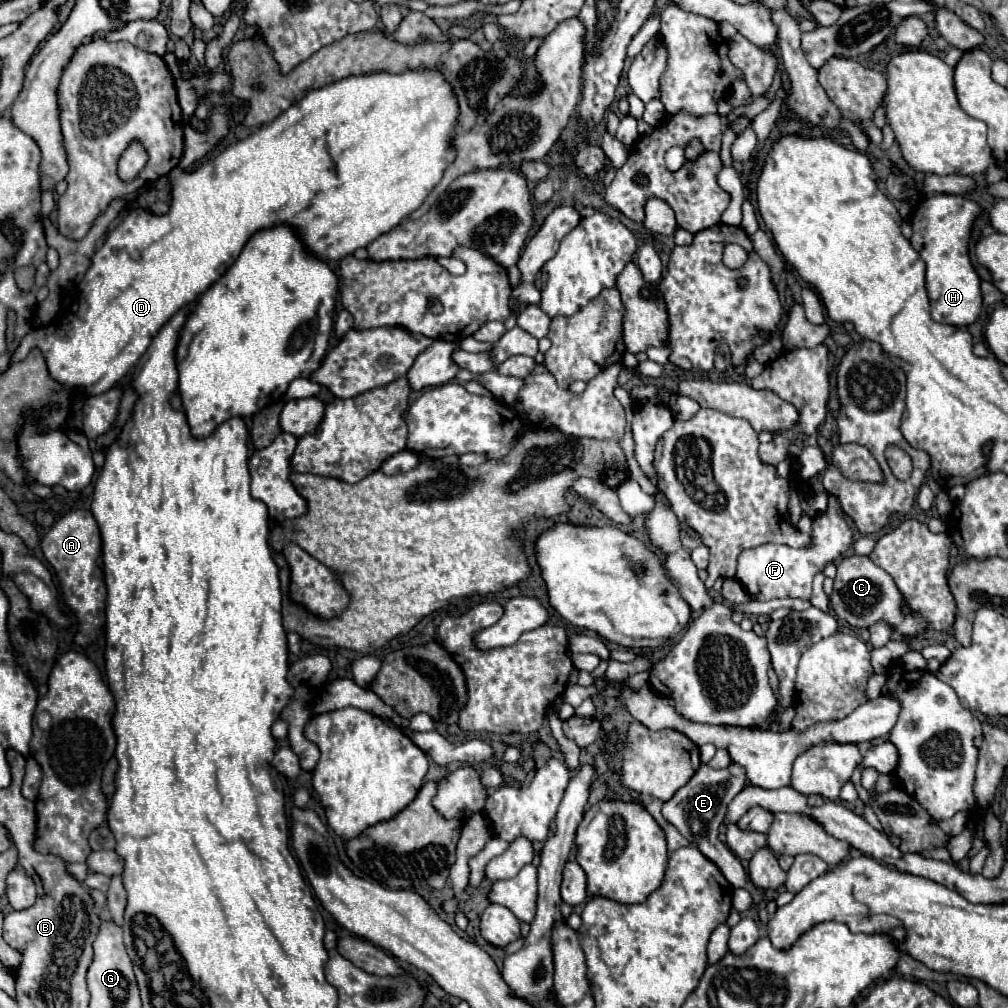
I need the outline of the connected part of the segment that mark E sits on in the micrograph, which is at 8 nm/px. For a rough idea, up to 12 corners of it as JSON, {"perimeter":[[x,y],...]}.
{"perimeter":[[743,766],[697,774],[663,804],[663,818],[733,888],[741,860],[719,842],[727,804],[745,788]]}

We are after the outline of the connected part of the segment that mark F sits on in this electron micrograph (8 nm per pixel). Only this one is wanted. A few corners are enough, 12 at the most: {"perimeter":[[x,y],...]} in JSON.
{"perimeter":[[839,504],[809,548],[743,550],[735,578],[755,600],[811,598],[811,580],[851,548]]}

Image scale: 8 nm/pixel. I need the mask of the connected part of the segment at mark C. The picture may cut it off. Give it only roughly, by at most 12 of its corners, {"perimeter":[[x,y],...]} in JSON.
{"perimeter":[[869,556],[837,566],[833,612],[869,630],[885,622],[911,638],[929,628],[903,612],[893,578]]}

